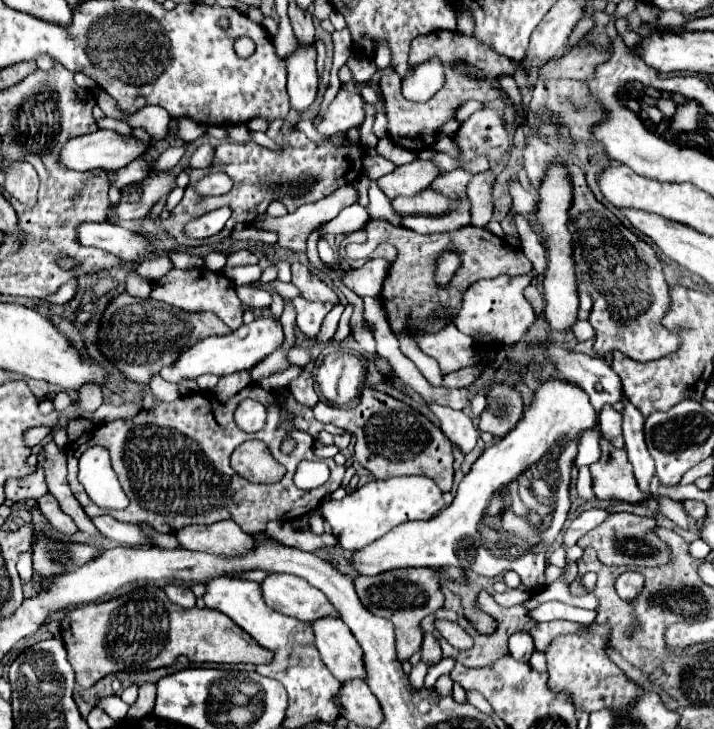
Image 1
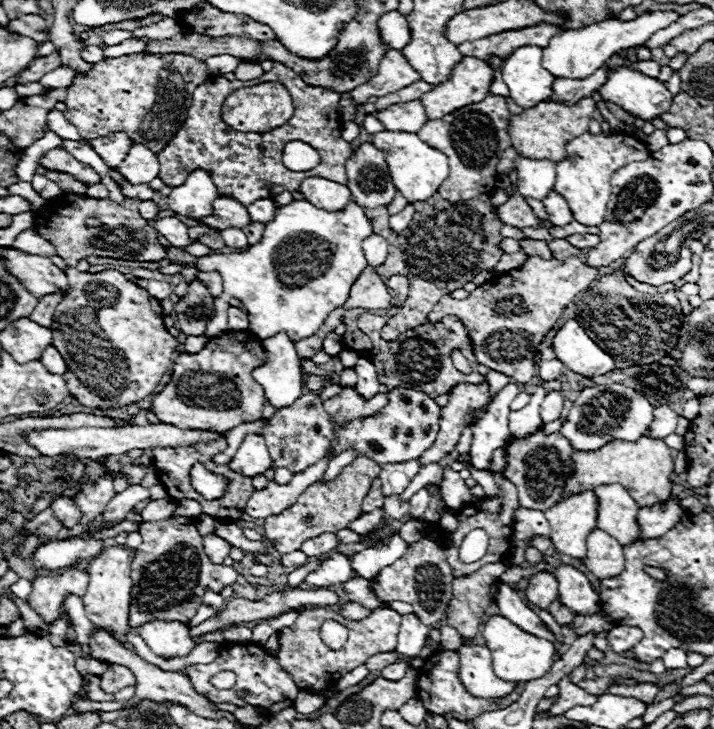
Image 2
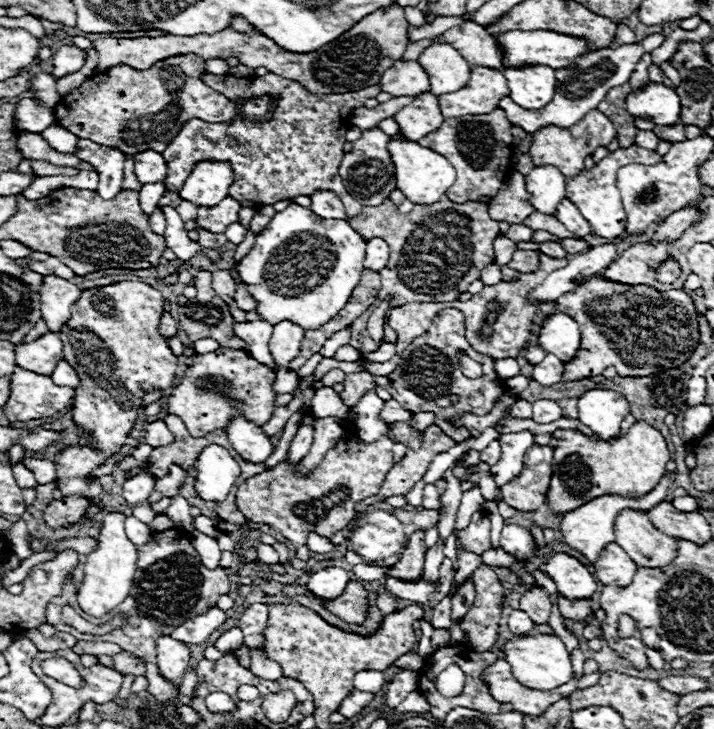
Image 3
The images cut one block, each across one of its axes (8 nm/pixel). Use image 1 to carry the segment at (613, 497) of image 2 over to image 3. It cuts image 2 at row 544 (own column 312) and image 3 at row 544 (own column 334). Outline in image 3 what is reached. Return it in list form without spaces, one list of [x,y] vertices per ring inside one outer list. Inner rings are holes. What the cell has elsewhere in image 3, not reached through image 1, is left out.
[[[624,510],[616,520],[614,532],[616,544],[620,544],[638,566],[664,568],[678,554],[676,540],[654,528],[644,512]]]

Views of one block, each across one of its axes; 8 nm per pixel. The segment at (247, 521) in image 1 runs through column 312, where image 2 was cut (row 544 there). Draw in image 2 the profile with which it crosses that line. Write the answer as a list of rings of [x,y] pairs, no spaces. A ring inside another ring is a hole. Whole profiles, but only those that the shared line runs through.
[[[496,472],[494,476],[496,476],[496,480],[498,480],[500,486],[502,486],[504,496],[498,496],[498,498],[484,498],[484,500],[480,500],[480,502],[474,502],[474,504],[464,506],[462,510],[458,510],[458,522],[460,522],[460,524],[458,524],[458,530],[456,530],[454,534],[444,534],[444,532],[440,532],[440,538],[436,538],[436,542],[438,542],[442,548],[444,548],[444,544],[450,544],[450,548],[446,548],[444,552],[446,552],[446,556],[448,556],[448,562],[450,562],[450,566],[452,566],[452,574],[454,574],[456,578],[466,576],[468,572],[476,572],[476,570],[482,568],[484,564],[500,562],[500,560],[504,560],[504,558],[508,556],[508,552],[510,552],[512,520],[514,520],[514,512],[520,508],[520,504],[518,504],[518,496],[516,496],[516,486],[514,486],[512,482],[508,482],[500,472]],[[474,528],[482,528],[482,530],[490,536],[490,546],[488,546],[488,552],[486,552],[478,562],[464,564],[464,562],[460,562],[460,558],[458,558],[458,548],[460,548],[460,542],[464,540],[464,536],[466,536],[470,530],[474,530]]]

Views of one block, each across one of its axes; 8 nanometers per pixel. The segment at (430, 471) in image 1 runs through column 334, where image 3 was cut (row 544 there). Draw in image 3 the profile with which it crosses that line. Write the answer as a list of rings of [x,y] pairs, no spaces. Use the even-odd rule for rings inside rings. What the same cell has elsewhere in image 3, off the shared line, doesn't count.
[[[414,532],[408,540],[406,550],[402,552],[402,558],[388,570],[388,576],[394,576],[398,580],[418,580],[424,568],[424,554],[426,554],[426,544],[424,544],[424,532]]]

